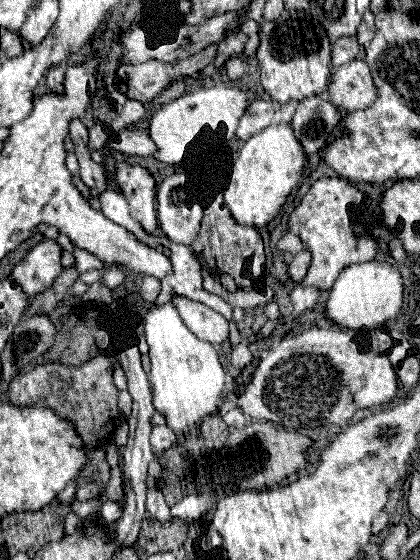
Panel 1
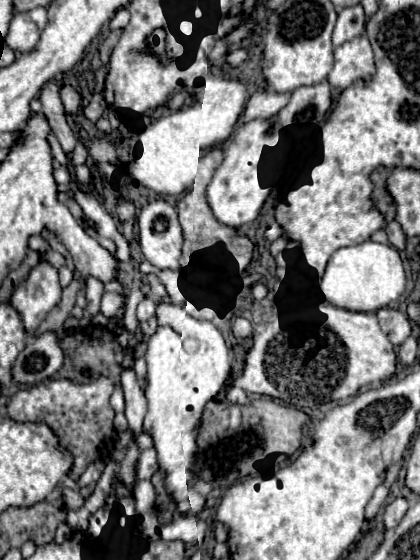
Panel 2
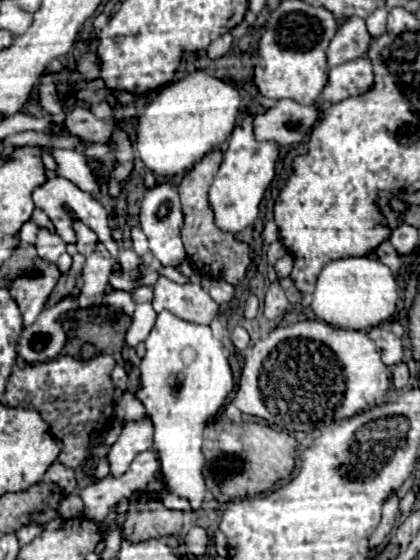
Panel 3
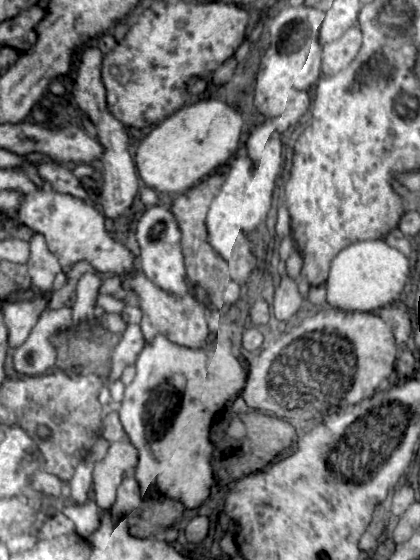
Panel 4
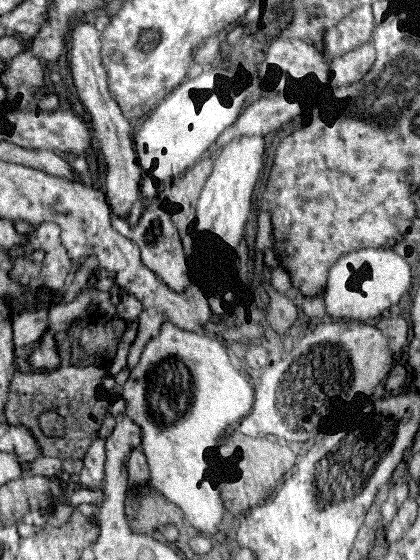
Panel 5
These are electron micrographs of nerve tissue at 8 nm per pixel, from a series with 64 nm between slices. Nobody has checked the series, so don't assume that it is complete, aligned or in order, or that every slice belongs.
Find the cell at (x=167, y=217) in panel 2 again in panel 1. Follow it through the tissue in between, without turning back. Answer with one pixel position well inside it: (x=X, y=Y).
(x=181, y=212)

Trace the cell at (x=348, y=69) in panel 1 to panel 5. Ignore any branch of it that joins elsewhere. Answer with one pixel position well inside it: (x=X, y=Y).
(x=346, y=70)

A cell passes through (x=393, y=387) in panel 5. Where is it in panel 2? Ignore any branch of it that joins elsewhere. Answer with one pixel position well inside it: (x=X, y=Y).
(x=409, y=350)

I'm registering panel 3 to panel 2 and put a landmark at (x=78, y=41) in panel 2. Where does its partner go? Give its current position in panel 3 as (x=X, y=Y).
(x=76, y=20)

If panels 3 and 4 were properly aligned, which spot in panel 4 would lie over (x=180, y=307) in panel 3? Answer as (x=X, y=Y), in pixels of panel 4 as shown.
(x=175, y=329)

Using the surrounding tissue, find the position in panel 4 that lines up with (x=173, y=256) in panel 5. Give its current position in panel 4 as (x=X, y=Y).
(x=175, y=268)

